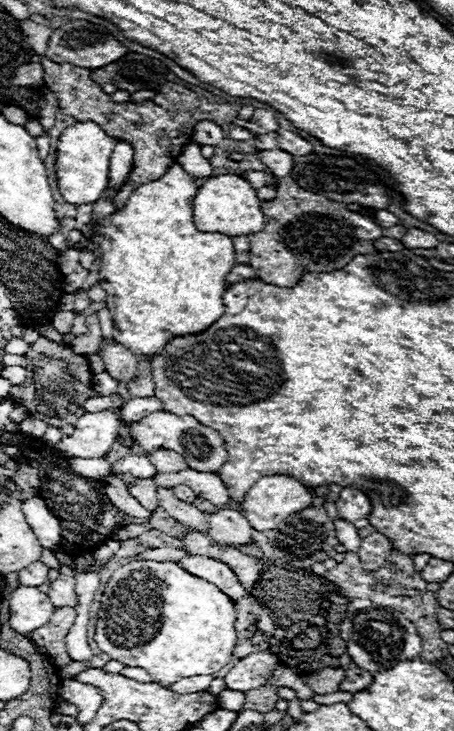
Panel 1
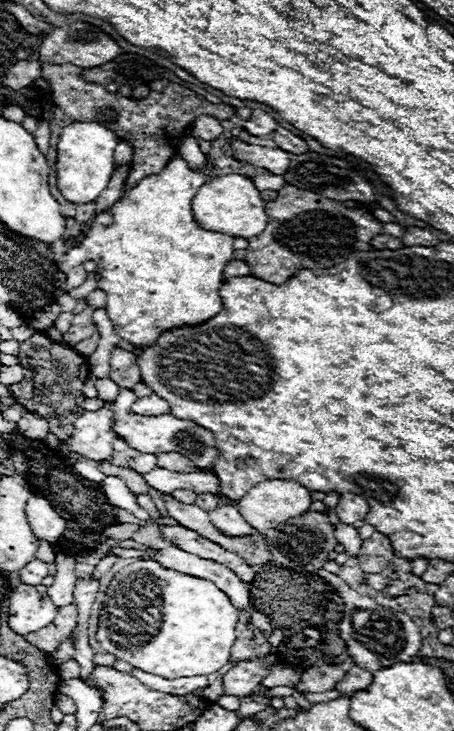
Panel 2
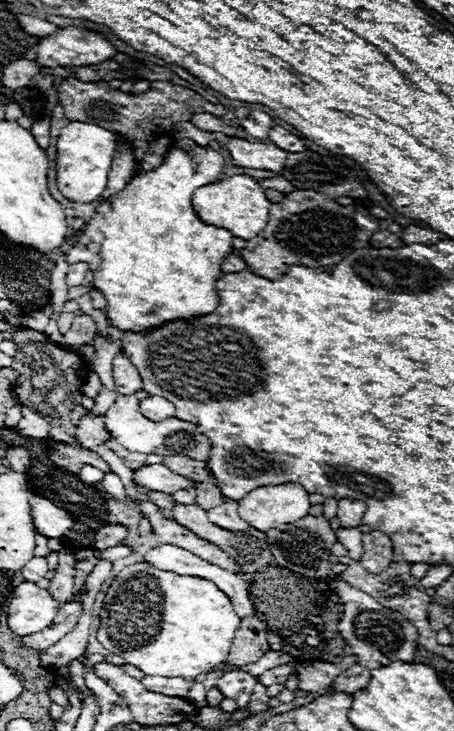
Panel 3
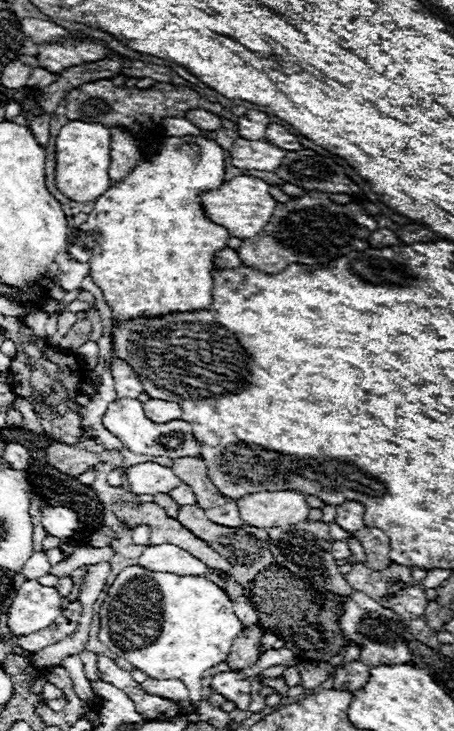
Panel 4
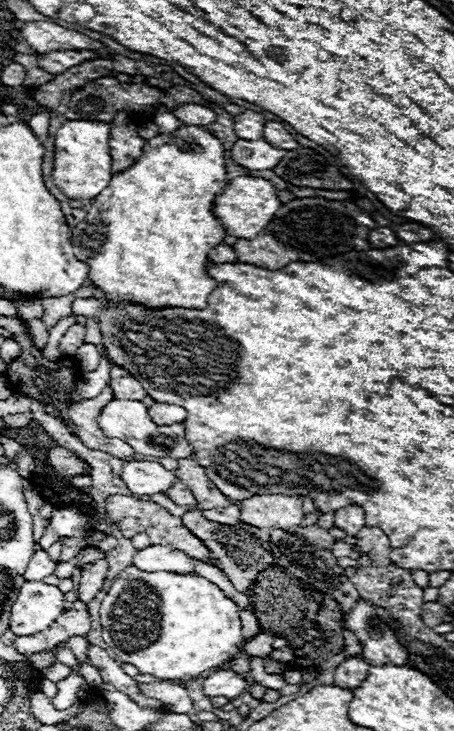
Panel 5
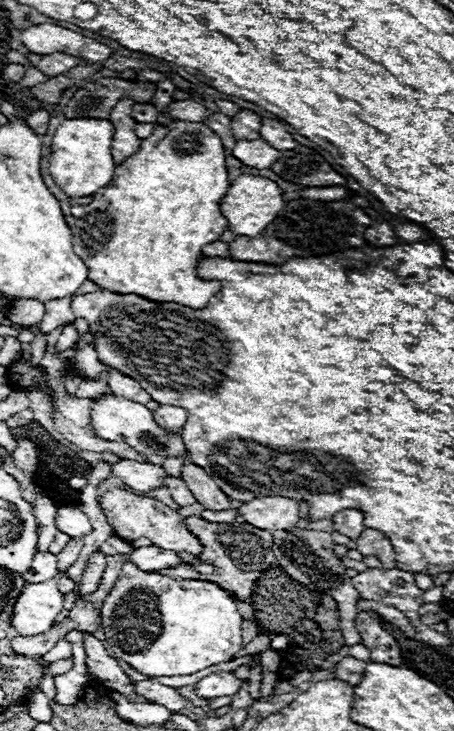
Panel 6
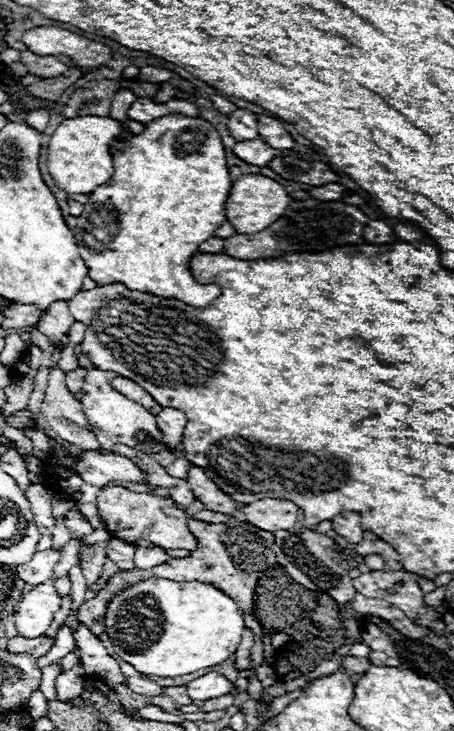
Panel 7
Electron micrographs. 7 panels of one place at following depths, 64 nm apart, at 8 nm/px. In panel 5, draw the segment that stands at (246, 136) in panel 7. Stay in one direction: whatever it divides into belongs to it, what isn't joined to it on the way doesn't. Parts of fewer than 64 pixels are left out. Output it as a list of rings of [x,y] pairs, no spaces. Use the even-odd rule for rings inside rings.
[[[254,110],[234,116],[234,132],[238,138],[262,138],[266,118]]]

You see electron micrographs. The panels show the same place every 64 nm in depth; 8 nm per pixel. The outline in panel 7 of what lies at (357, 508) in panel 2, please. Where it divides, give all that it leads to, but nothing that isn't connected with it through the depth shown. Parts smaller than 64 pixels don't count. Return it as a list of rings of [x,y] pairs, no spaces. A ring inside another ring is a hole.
[[[342,512],[340,516],[334,516],[332,526],[350,544],[358,544],[364,536],[364,530],[360,528],[360,514],[356,514],[356,512]]]

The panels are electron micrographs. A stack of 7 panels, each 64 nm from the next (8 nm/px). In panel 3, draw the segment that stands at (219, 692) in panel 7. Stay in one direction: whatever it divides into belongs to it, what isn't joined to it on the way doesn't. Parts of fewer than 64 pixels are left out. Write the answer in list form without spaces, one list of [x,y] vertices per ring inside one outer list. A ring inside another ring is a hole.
[[[230,670],[218,680],[216,686],[226,698],[236,700],[236,704],[242,708],[242,706],[248,706],[250,694],[252,694],[256,682],[258,682],[258,676],[252,676],[242,670]]]

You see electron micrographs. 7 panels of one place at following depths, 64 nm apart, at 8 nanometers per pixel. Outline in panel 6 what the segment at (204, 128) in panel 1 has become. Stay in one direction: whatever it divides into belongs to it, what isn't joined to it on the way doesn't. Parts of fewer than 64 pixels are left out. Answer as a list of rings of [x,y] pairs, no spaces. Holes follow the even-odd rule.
[[[194,100],[170,102],[168,108],[166,108],[166,112],[172,118],[176,118],[176,120],[188,120],[188,122],[204,122],[210,116],[210,112],[202,104],[198,104]]]

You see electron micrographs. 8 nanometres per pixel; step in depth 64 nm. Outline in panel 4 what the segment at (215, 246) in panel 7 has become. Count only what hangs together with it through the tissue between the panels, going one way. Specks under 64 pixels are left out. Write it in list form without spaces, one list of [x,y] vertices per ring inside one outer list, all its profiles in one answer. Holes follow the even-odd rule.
[[[224,248],[222,252],[218,252],[216,256],[216,266],[218,268],[238,268],[242,266],[242,260],[238,258],[238,252],[232,248]]]

